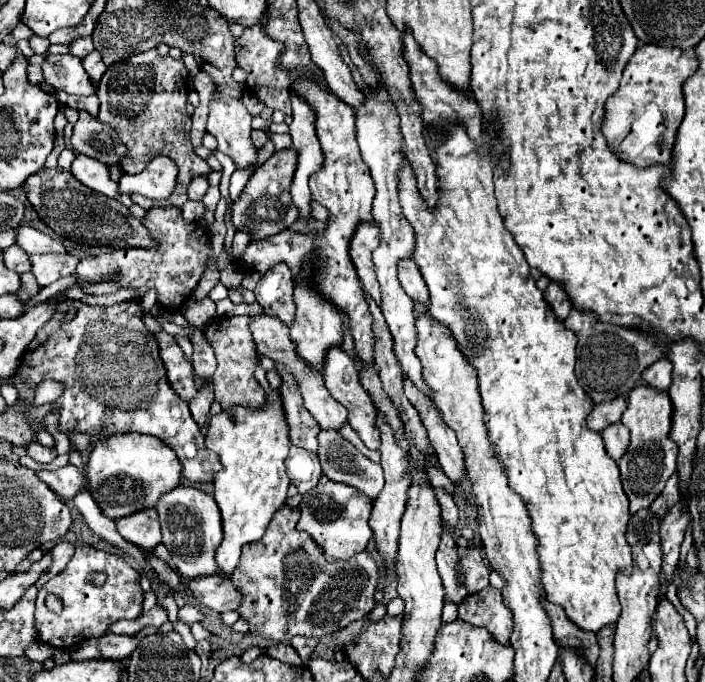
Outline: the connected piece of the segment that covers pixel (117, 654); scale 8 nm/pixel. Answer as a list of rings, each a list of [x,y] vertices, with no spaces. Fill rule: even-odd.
[[[107,634],[99,640],[99,650],[101,656],[105,658],[117,658],[117,660],[127,660],[135,648],[137,648],[137,638],[135,636],[115,636]]]

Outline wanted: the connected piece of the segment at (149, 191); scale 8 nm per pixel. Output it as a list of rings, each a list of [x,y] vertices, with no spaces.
[[[167,156],[153,158],[141,174],[123,174],[119,180],[119,196],[125,192],[137,192],[153,200],[165,200],[171,196],[177,182],[177,166]]]

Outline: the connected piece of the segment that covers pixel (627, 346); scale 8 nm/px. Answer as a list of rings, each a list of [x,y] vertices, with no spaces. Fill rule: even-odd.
[[[571,310],[563,326],[575,332],[577,336],[575,376],[579,378],[579,384],[583,384],[583,390],[595,404],[613,400],[617,396],[627,396],[637,386],[641,372],[653,362],[657,362],[665,352],[665,346],[659,338],[645,336],[635,328],[621,328],[615,324],[599,322],[597,316],[589,312]]]

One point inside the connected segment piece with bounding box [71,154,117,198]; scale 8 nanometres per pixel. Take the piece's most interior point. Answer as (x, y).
(91, 172)

